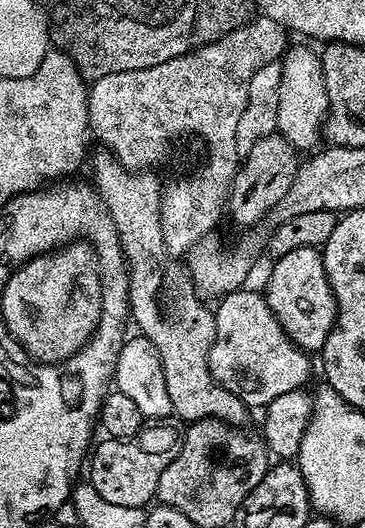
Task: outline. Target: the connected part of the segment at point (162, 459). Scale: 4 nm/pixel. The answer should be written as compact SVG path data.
M152 422L141 428L135 436L104 438L100 445L95 445L90 456L90 481L94 490L106 498L106 502L144 508L156 500L158 478L162 478L162 470L174 462L182 439L181 429L168 423L172 422Z

